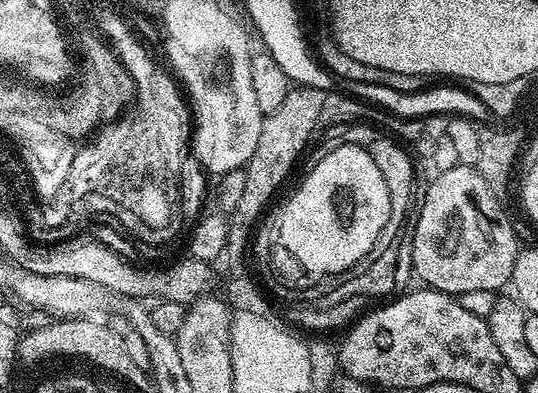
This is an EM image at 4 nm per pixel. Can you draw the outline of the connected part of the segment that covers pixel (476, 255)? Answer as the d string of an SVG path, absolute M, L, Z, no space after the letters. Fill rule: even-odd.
M459 165L441 170L435 176L437 178L429 184L424 194L416 227L412 230L412 266L417 276L424 281L421 283L425 287L453 296L482 289L499 292L503 286L507 287L511 283L522 249L522 243L511 227L512 218L504 211L505 203L496 198L476 168Z

